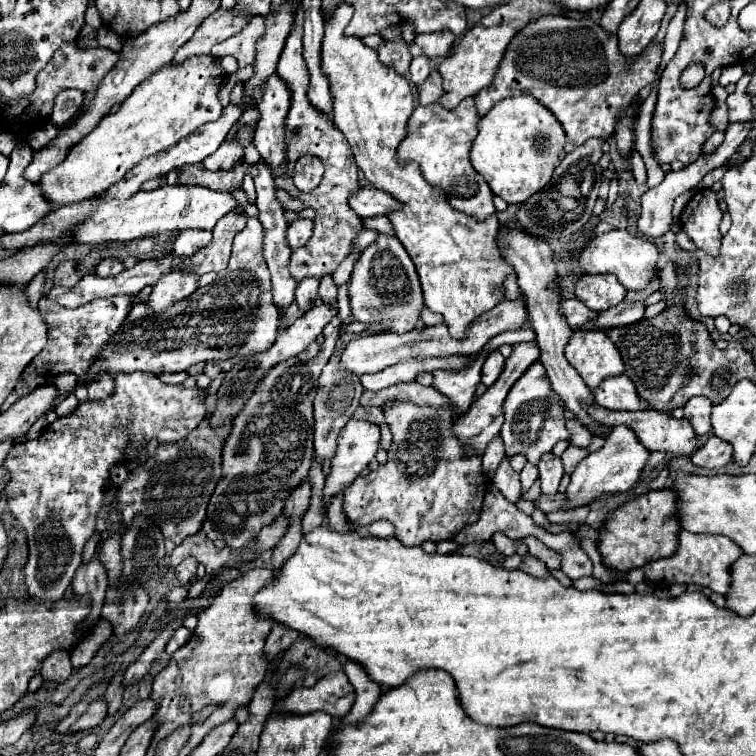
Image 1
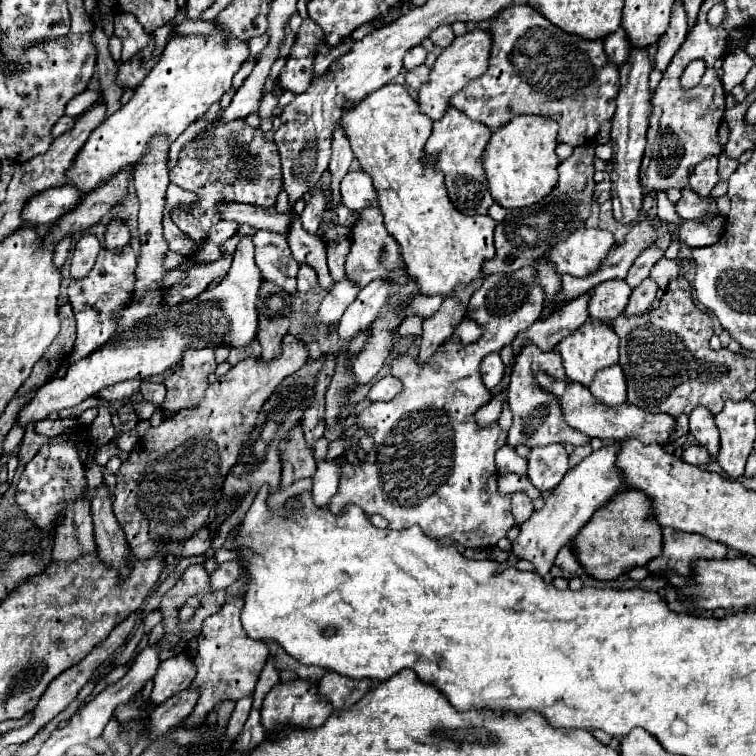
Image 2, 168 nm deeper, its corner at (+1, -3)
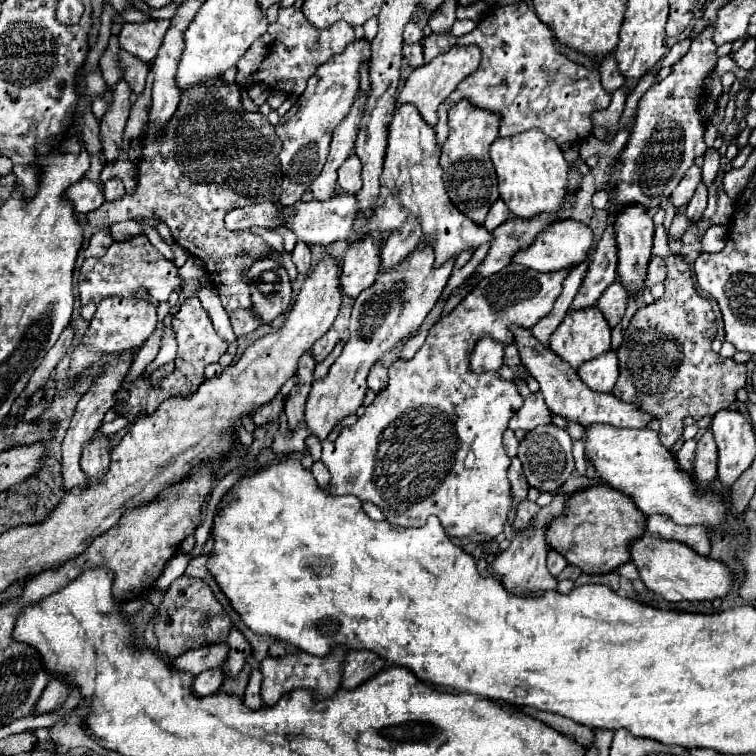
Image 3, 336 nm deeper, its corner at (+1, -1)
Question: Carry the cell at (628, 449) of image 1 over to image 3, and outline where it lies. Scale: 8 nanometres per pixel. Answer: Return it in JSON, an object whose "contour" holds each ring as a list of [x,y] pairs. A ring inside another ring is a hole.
{"contour":[[[558,494],[554,496],[552,504],[544,506],[540,510],[540,514],[536,516],[536,524],[532,530],[526,532],[514,532],[510,524],[504,526],[504,534],[510,540],[510,546],[494,558],[492,566],[494,572],[500,574],[500,582],[504,584],[504,588],[508,588],[510,592],[514,592],[516,596],[524,596],[526,592],[540,592],[540,590],[554,590],[556,588],[556,578],[550,576],[548,568],[546,568],[546,554],[548,554],[548,544],[544,540],[544,532],[546,532],[546,524],[552,520],[552,516],[560,516],[564,512],[564,500],[570,498],[570,494]]]}

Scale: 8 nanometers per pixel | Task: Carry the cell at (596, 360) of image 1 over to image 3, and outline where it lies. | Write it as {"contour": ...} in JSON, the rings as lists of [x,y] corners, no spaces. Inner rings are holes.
{"contour":[[[598,306],[568,310],[550,336],[550,348],[572,368],[610,350],[610,326]]]}

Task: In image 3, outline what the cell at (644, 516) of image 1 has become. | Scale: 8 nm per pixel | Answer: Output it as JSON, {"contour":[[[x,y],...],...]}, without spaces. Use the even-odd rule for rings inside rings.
{"contour":[[[596,484],[574,492],[566,500],[566,510],[546,526],[546,542],[562,554],[568,564],[578,566],[584,574],[608,574],[630,560],[630,542],[644,532],[646,516],[622,492]]]}

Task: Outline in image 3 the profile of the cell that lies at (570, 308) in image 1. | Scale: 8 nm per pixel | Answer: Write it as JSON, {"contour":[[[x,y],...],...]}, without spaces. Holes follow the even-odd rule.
{"contour":[[[664,226],[656,228],[652,252],[666,256],[666,292],[654,304],[638,308],[630,320],[624,342],[616,352],[620,378],[612,394],[654,416],[660,422],[660,440],[670,450],[682,436],[686,416],[700,420],[702,416],[714,416],[736,402],[736,390],[746,384],[746,364],[736,364],[732,358],[722,358],[712,352],[710,338],[714,338],[718,330],[712,304],[698,294],[690,266],[684,258],[670,252]]]}

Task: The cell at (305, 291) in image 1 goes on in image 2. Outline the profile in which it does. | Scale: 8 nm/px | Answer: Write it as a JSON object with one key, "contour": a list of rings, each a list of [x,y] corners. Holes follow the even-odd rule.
{"contour":[[[300,266],[300,272],[298,272],[298,292],[304,294],[304,292],[312,290],[316,284],[318,284],[316,272],[310,270],[310,266]]]}

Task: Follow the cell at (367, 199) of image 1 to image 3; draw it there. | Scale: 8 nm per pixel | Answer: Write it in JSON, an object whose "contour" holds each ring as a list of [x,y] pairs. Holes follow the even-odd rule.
{"contour":[[[352,154],[342,168],[338,168],[338,184],[344,192],[348,194],[358,194],[358,190],[362,188],[362,164],[358,160],[356,154]]]}

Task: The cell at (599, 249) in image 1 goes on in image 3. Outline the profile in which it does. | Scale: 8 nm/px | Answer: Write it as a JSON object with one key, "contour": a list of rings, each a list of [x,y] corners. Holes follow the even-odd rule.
{"contour":[[[558,220],[552,222],[550,226],[546,226],[542,232],[538,232],[538,236],[534,238],[534,242],[524,248],[514,252],[512,262],[514,264],[522,264],[526,268],[532,268],[536,272],[556,272],[562,268],[568,268],[572,264],[580,264],[586,260],[588,250],[590,250],[590,242],[592,242],[592,230],[576,220]]]}

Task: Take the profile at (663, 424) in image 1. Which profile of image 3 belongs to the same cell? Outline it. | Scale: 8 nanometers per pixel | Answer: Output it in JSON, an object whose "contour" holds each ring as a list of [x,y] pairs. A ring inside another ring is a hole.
{"contour":[[[512,326],[512,332],[514,332],[514,344],[520,352],[522,364],[540,382],[540,392],[542,392],[544,402],[550,412],[554,412],[562,418],[568,418],[572,422],[578,422],[582,426],[590,426],[590,424],[598,422],[598,424],[610,424],[610,426],[620,426],[620,428],[642,428],[642,426],[648,426],[648,422],[652,420],[650,416],[646,416],[644,412],[634,408],[634,404],[626,404],[626,402],[618,400],[614,394],[594,392],[594,390],[586,388],[586,384],[582,384],[576,370],[570,368],[570,364],[566,364],[548,346],[538,342],[530,330]]]}

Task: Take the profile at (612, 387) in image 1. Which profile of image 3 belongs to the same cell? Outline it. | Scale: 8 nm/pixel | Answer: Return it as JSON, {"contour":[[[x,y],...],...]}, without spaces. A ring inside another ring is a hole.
{"contour":[[[610,350],[602,356],[596,356],[596,360],[588,360],[586,364],[578,366],[578,376],[588,388],[596,392],[612,392],[620,376],[616,352]]]}

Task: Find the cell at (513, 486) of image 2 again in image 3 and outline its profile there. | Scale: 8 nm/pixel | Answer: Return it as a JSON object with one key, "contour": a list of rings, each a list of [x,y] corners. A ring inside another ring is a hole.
{"contour":[[[512,458],[512,464],[508,468],[508,480],[510,480],[510,492],[512,492],[512,509],[508,515],[508,522],[512,525],[515,519],[516,506],[526,500],[526,492],[528,492],[528,484],[520,466],[518,458]]]}

